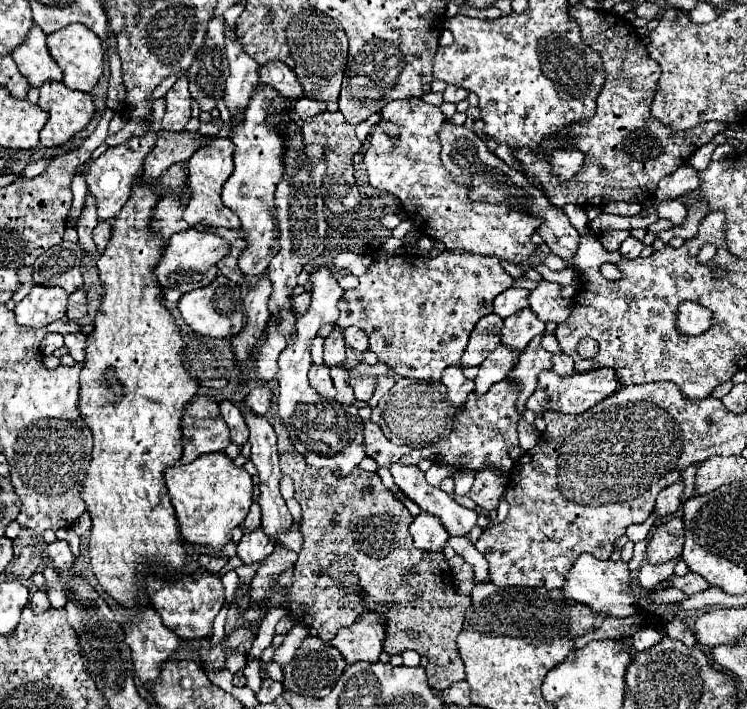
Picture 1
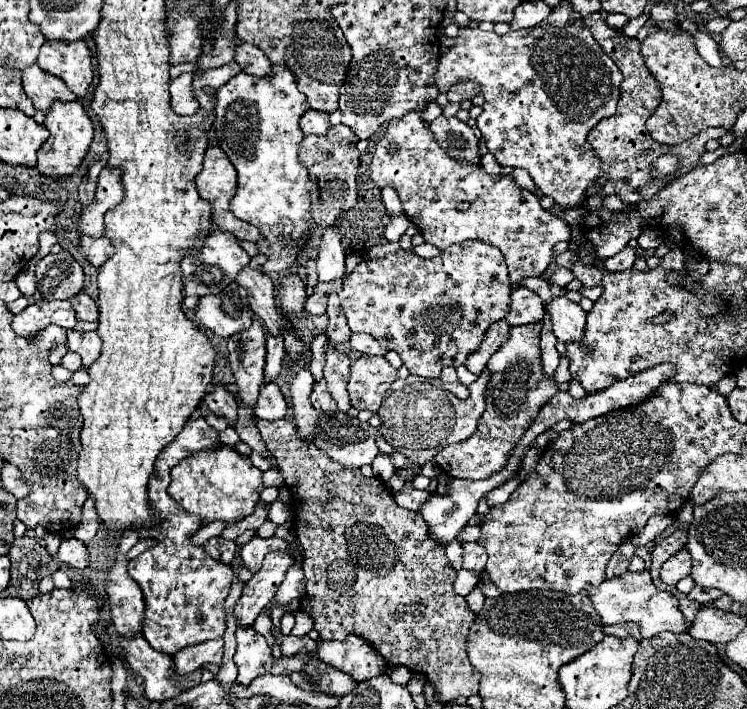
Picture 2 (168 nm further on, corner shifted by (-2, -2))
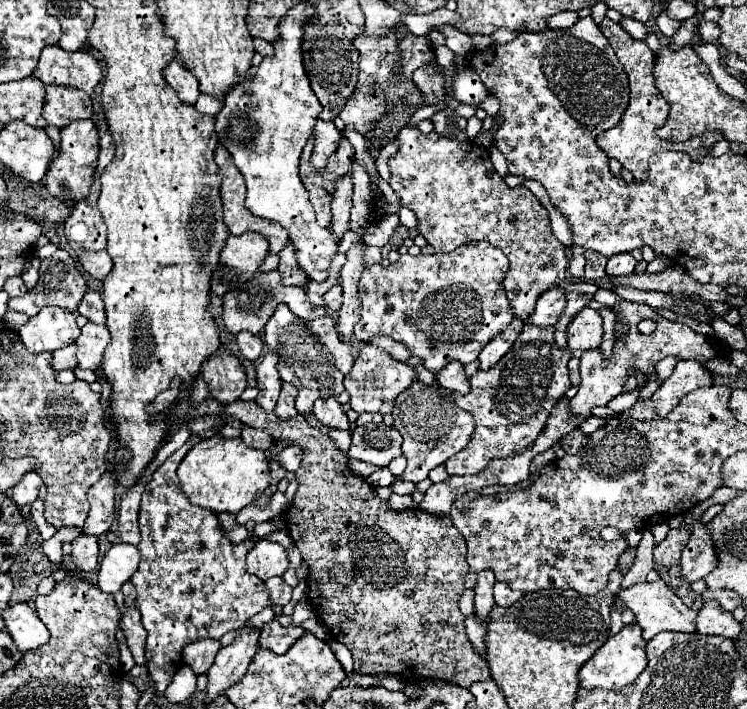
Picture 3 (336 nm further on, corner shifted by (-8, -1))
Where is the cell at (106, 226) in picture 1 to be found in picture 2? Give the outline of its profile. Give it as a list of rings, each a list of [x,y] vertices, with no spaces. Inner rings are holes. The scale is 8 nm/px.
[[[83,236],[81,238],[81,254],[93,264],[93,266],[101,266],[109,260],[109,256],[113,254],[113,246],[109,244],[109,240],[105,236],[101,238],[89,238]]]

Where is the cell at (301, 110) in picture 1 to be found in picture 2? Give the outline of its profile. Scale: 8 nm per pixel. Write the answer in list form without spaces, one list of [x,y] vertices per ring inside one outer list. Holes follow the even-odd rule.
[[[307,110],[303,114],[303,118],[301,118],[301,130],[305,134],[317,134],[317,136],[321,136],[321,134],[327,134],[329,126],[331,126],[329,124],[329,114],[325,114],[325,112]]]

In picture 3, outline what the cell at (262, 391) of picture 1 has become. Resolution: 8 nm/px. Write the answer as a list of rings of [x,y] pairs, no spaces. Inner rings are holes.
[[[283,383],[281,387],[281,395],[279,395],[279,401],[275,405],[275,415],[279,419],[291,419],[297,415],[297,409],[295,409],[295,397],[297,397],[297,389],[289,383]]]

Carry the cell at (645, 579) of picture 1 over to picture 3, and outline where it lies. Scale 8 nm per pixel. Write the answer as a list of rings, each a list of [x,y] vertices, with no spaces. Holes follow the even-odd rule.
[[[695,521],[691,539],[683,549],[683,557],[681,557],[681,579],[685,579],[687,583],[699,581],[715,565],[717,565],[717,559],[715,559],[711,537],[707,533],[707,525]]]

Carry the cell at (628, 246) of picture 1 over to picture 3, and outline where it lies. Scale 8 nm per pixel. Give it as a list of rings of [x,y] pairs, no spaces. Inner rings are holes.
[[[619,253],[615,257],[609,257],[607,275],[627,275],[627,273],[633,273],[635,267],[637,267],[637,261],[631,253]]]

